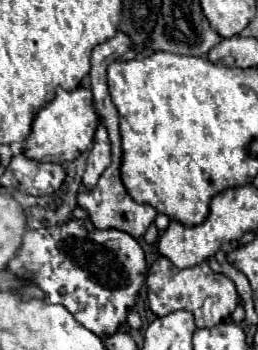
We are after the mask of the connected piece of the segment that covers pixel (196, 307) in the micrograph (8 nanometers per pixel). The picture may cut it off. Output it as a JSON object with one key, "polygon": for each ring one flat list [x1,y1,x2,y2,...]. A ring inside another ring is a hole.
{"polygon":[[159,256,151,264,147,274,147,294,149,294,149,308,157,316,167,316,169,312,175,310,189,310,195,316,197,328,211,328,219,324,221,320,229,318,235,306,239,304,235,284,223,274,215,274,207,260,191,268,175,268,171,260]]}

